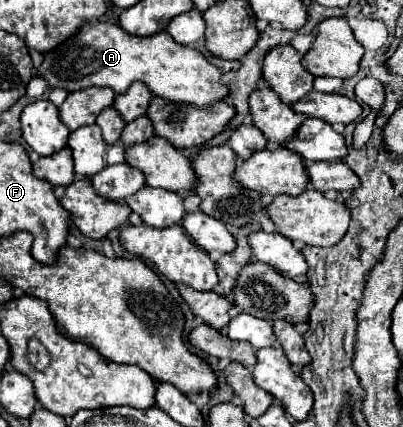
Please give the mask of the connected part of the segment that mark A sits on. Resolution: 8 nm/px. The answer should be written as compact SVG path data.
M90 22L78 34L64 40L54 52L44 52L44 60L36 74L48 82L50 88L64 88L68 92L84 90L88 86L108 86L116 94L124 94L132 82L144 82L154 96L184 102L192 106L210 106L228 96L228 86L220 84L222 72L212 66L198 50L180 46L162 30L148 38L130 36L118 24Z

